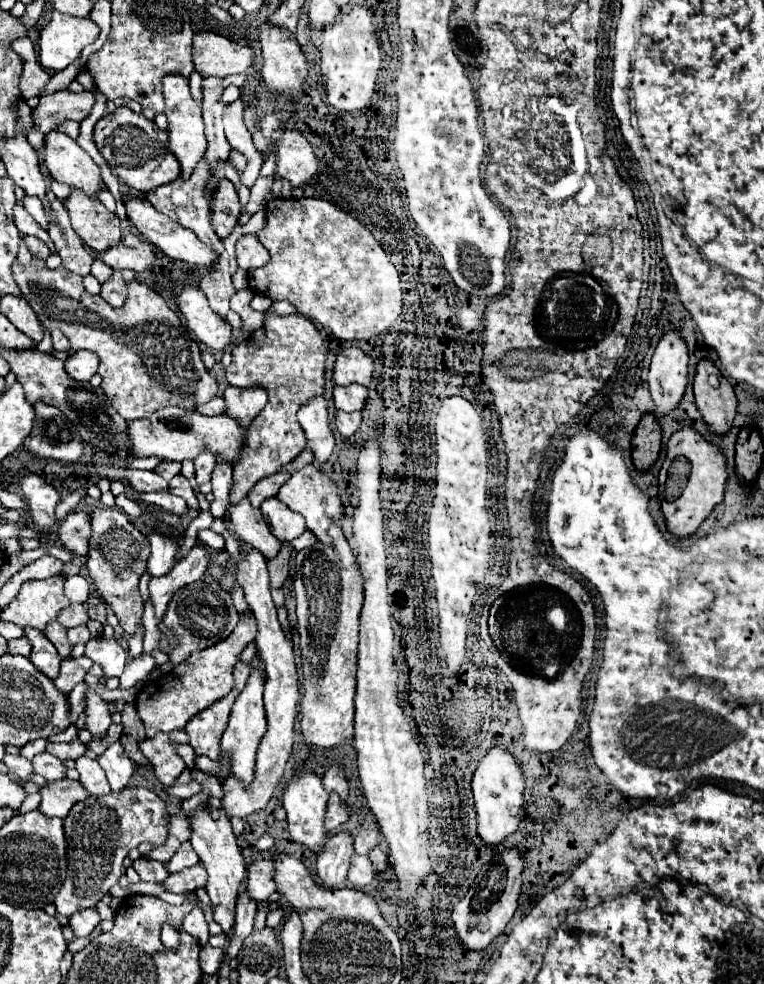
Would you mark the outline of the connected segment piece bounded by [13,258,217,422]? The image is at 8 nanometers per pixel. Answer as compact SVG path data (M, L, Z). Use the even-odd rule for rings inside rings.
M19 262L13 264L13 276L19 284L23 296L35 310L37 318L47 330L61 330L69 342L71 350L91 350L99 356L99 374L103 376L101 390L105 392L107 400L117 408L117 412L129 422L137 418L151 416L161 406L181 406L185 410L191 410L197 404L203 404L211 400L217 394L217 382L207 374L207 368L201 362L201 350L199 344L189 336L177 314L167 306L167 302L153 292L147 284L141 284L137 280L127 282L129 294L121 308L113 308L101 300L101 296L89 294L83 288L83 278L79 274L73 274L65 268L49 270L43 262L33 262L29 266L21 266ZM145 338L145 362L139 352L139 340Z

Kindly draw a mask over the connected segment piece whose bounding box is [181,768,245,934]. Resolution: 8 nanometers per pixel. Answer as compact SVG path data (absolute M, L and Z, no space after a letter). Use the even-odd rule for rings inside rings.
M191 768L191 772L193 772L193 778L199 782L201 792L197 792L191 798L183 800L181 802L181 812L185 812L189 822L191 822L191 840L189 842L191 842L193 850L197 852L203 868L209 874L209 880L207 880L205 888L207 888L207 894L209 894L209 898L213 902L215 922L221 924L225 934L231 934L231 928L233 928L233 922L235 922L237 894L239 894L241 880L245 878L245 860L241 856L241 850L237 846L237 838L233 834L229 818L225 816L225 810L221 808L221 818L219 820L213 820L213 816L209 812L209 800L211 798L221 800L221 796L223 796L221 780L217 780L213 774L207 774L207 772L199 770L199 768Z

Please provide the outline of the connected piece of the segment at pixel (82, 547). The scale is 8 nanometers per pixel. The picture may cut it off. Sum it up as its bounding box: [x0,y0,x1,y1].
[57,512,91,556]

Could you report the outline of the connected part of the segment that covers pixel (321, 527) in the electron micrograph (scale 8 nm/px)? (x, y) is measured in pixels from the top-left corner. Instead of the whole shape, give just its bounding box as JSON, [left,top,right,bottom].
[277,464,343,544]

